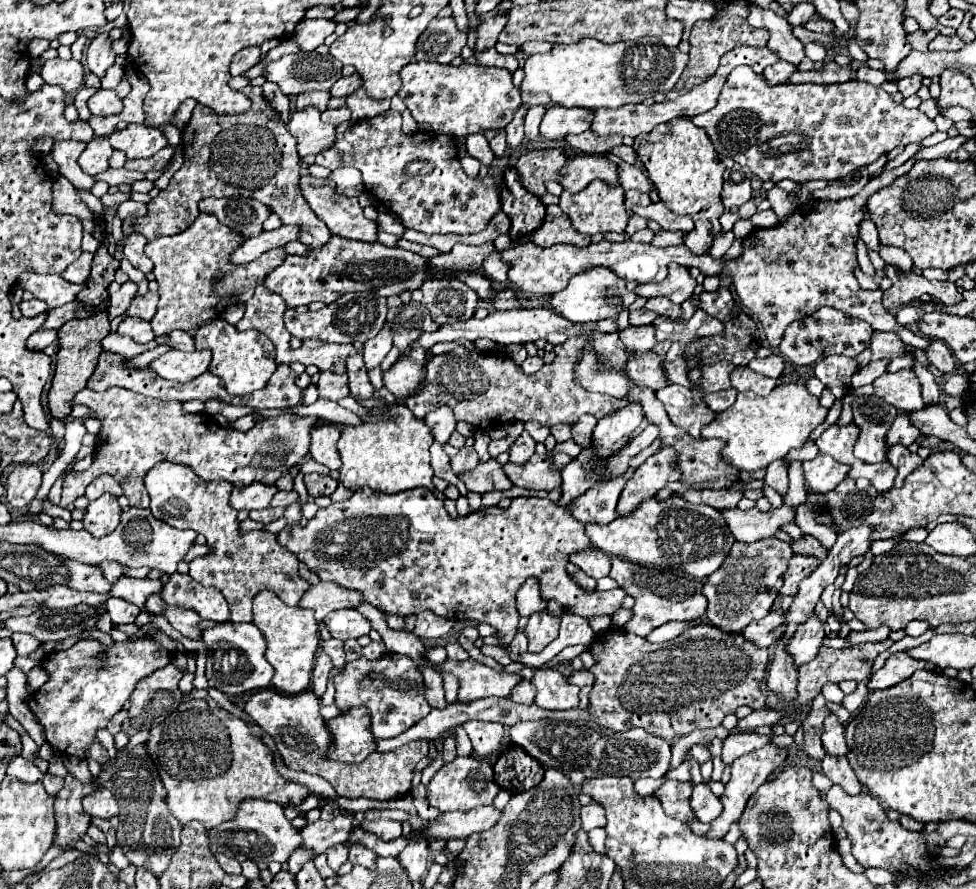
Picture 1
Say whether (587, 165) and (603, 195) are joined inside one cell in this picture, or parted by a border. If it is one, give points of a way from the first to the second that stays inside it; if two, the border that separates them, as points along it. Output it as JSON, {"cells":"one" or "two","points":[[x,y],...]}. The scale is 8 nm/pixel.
{"cells":"two","points":[[564,190],[579,193],[595,180],[603,181],[609,186],[621,186]]}

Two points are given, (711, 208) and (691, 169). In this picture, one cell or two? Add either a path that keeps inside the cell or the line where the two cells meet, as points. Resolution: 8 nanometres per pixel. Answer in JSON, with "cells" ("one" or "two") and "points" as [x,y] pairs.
{"cells":"one","points":[[714,207],[691,176]]}

